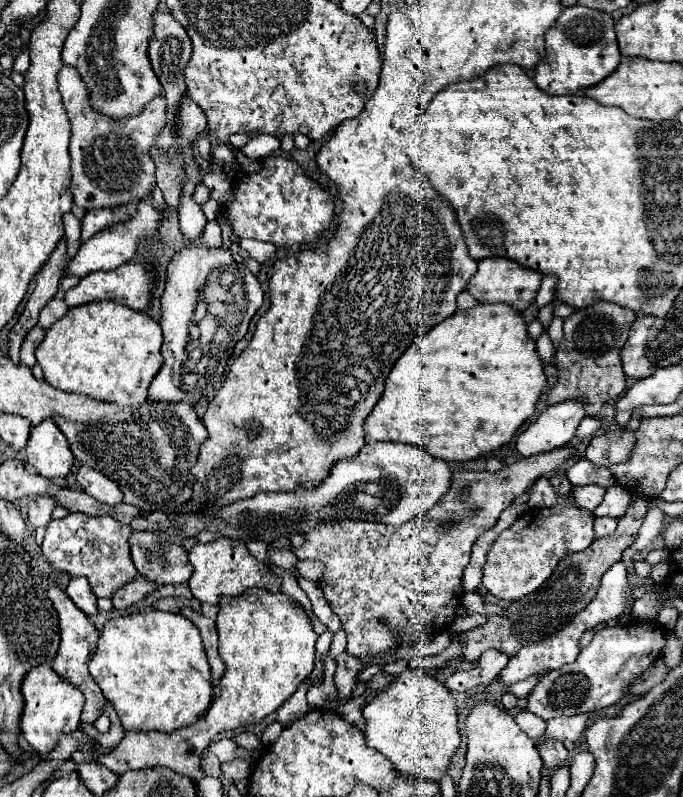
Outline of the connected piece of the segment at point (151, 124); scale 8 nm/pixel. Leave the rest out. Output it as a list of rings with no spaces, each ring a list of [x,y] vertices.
[[[64,65],[58,73],[58,91],[64,99],[64,109],[72,125],[70,157],[72,157],[72,195],[74,203],[85,210],[118,207],[132,201],[150,197],[156,165],[150,157],[150,149],[156,143],[158,133],[166,127],[166,99],[154,97],[138,115],[112,119],[90,107],[90,95],[80,73]]]

